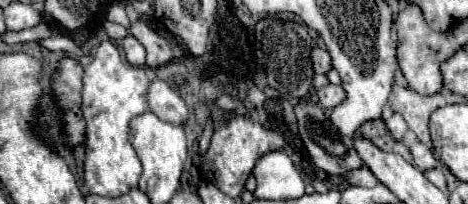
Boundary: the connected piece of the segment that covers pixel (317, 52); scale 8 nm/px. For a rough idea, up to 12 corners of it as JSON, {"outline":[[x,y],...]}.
{"outline":[[314,47],[312,63],[316,73],[332,69],[332,57],[326,49]]}

